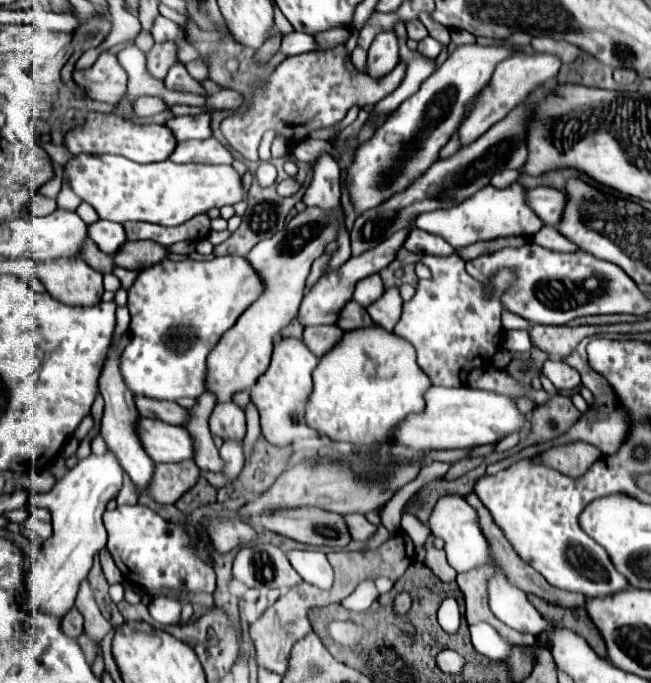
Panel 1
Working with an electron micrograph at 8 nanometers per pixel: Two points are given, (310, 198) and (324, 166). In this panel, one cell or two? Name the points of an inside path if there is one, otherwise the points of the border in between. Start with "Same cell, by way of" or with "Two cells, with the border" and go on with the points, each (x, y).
Same cell, by way of (319, 179)

